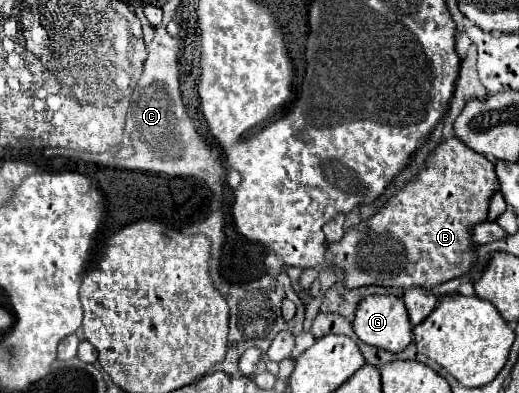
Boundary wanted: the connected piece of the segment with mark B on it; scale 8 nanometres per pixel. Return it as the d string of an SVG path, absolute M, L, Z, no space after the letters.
M449 138L447 142L439 144L435 154L427 162L427 168L419 172L415 182L399 190L375 216L371 216L365 222L359 222L349 232L345 232L341 242L327 246L335 254L333 266L345 270L345 286L357 288L377 284L401 288L431 288L435 284L467 274L475 262L469 230L473 224L485 220L489 198L497 190L495 182L495 166L493 162L485 160L483 154L475 154L471 148L459 142L459 138Z

